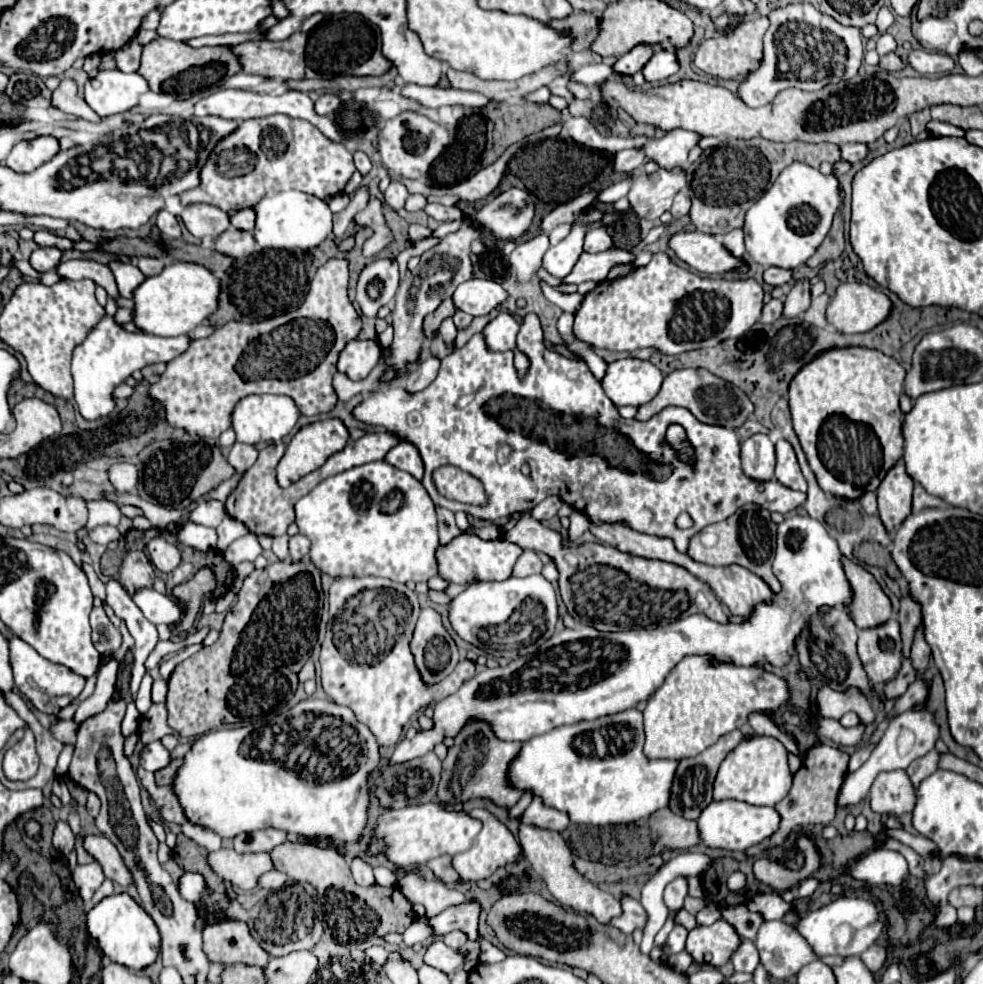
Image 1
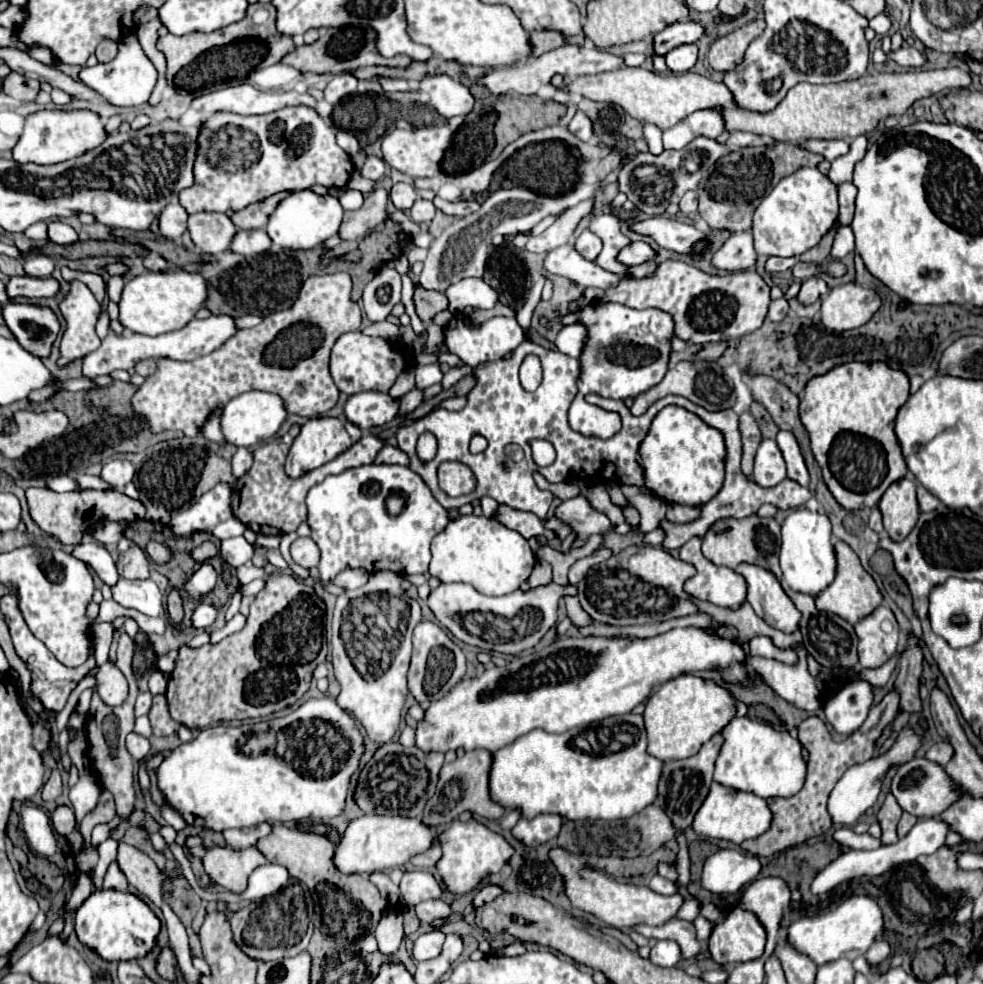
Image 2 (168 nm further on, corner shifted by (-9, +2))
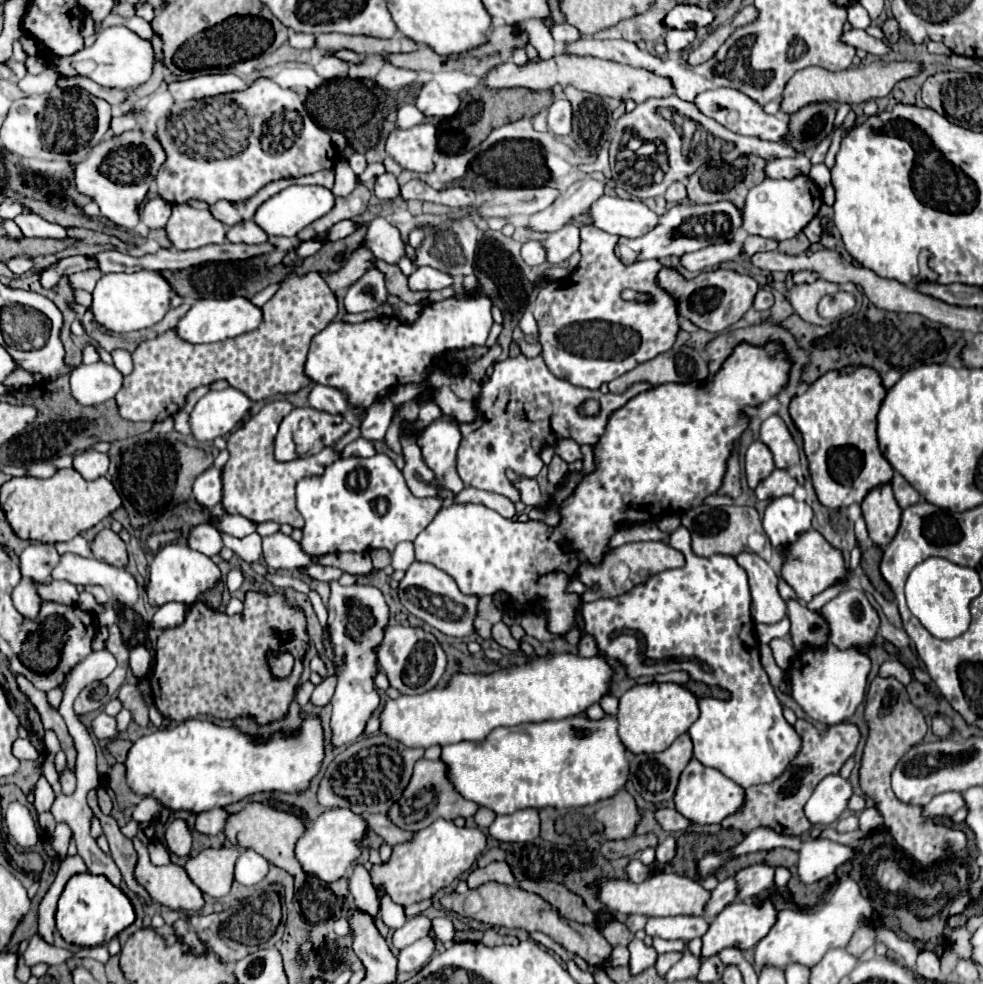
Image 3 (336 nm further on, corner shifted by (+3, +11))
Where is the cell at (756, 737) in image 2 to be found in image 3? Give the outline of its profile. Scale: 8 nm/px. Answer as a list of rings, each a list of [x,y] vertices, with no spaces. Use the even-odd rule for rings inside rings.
[[[678,526],[670,534],[670,546],[684,554],[686,564],[682,568],[660,572],[646,584],[634,586],[620,598],[584,604],[584,628],[596,636],[598,648],[604,650],[608,658],[626,664],[630,678],[686,670],[696,682],[706,682],[708,686],[720,686],[728,690],[732,694],[730,700],[700,700],[700,718],[688,730],[694,744],[694,758],[708,768],[720,770],[726,778],[734,780],[742,788],[768,784],[776,780],[776,776],[780,776],[780,772],[784,772],[784,768],[788,768],[788,764],[800,754],[800,736],[796,734],[794,726],[786,722],[782,714],[784,708],[760,664],[758,640],[754,636],[754,622],[750,618],[750,588],[746,572],[732,556],[696,556],[690,550],[690,534],[684,526]]]

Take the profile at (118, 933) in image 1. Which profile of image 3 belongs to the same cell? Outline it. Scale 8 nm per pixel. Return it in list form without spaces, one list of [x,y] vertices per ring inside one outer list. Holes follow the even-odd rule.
[[[76,874],[68,880],[56,910],[56,928],[62,938],[80,948],[104,946],[108,940],[116,938],[122,930],[126,930],[136,920],[134,906],[130,898],[116,886],[108,884],[104,876],[94,874]]]

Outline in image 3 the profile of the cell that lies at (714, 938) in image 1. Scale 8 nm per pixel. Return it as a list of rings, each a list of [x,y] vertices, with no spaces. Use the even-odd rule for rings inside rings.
[[[770,900],[764,902],[762,906],[746,904],[746,902],[732,902],[732,904],[728,904],[728,908],[724,908],[714,918],[708,932],[702,936],[702,942],[704,942],[702,958],[710,958],[710,956],[718,954],[722,948],[728,948],[728,946],[748,950],[748,948],[756,946],[758,940],[762,940],[768,934],[768,930],[772,928],[774,922],[776,922],[776,908],[774,908],[774,904]]]

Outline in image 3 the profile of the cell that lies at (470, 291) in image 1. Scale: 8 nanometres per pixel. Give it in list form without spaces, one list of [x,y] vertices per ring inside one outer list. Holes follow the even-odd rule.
[[[424,266],[424,268],[418,268],[410,274],[408,284],[412,290],[428,290],[430,292],[430,290],[444,290],[444,288],[452,286],[454,280],[446,272]]]

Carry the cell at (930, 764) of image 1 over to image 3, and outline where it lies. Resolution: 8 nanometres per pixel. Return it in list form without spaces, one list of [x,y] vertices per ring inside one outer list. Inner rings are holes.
[[[942,716],[932,718],[932,732],[934,732],[938,738],[946,738],[946,736],[950,736],[950,732],[952,732],[950,722],[948,722],[946,718],[942,718]]]

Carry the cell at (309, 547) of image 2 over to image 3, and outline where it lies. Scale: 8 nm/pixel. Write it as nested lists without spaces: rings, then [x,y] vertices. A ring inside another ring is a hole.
[[[282,532],[266,536],[262,540],[262,548],[268,566],[274,570],[296,570],[316,564],[312,556],[306,554],[296,540],[292,540],[292,536],[286,536]]]

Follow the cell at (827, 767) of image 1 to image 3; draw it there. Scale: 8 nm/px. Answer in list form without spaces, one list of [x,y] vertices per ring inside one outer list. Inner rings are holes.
[[[802,718],[796,720],[794,728],[802,738],[800,756],[772,784],[758,784],[758,786],[746,788],[744,808],[738,810],[734,816],[728,816],[722,822],[722,828],[734,828],[734,830],[740,830],[742,834],[750,834],[752,830],[756,830],[760,826],[768,826],[778,834],[800,836],[812,826],[804,814],[804,804],[810,798],[816,784],[824,776],[840,772],[842,764],[852,756],[852,752],[856,750],[858,742],[860,742],[860,730],[854,724],[842,722],[842,724],[830,726],[824,732],[820,732],[814,724],[810,724],[808,720],[802,720]]]

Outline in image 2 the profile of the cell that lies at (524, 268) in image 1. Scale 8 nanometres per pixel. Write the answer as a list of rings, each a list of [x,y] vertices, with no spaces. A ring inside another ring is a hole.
[[[594,199],[582,201],[576,207],[566,209],[546,231],[542,231],[538,237],[530,237],[526,243],[526,249],[532,253],[548,253],[560,245],[570,243],[576,231],[576,225],[592,211],[594,211]]]

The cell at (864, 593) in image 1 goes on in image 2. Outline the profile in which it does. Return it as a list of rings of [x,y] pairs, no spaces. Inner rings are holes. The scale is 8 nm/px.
[[[838,541],[834,545],[834,553],[836,553],[836,579],[832,581],[832,585],[828,585],[824,591],[816,595],[816,609],[840,615],[848,623],[856,623],[860,621],[860,617],[866,617],[868,613],[872,613],[872,609],[876,609],[882,603],[882,595],[874,579],[860,565],[858,555],[846,543]]]

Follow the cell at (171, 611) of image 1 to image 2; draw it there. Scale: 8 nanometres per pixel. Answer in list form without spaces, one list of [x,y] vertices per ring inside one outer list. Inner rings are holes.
[[[124,577],[118,579],[116,585],[110,587],[112,599],[128,609],[136,609],[150,617],[160,617],[164,613],[162,593],[152,579],[136,579],[128,581]]]

